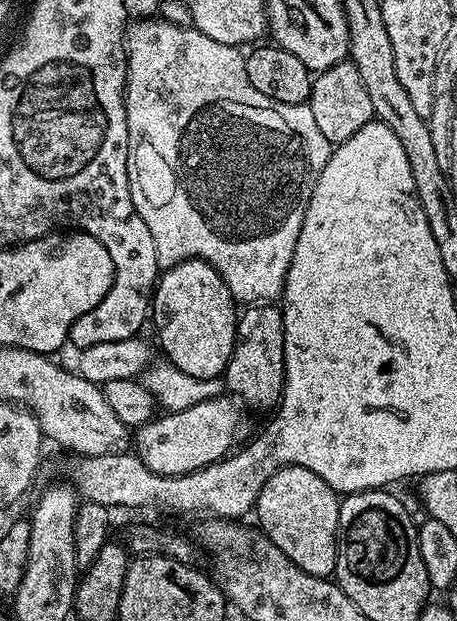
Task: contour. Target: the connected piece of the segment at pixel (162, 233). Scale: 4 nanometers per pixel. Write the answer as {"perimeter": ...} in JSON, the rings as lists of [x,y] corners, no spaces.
{"perimeter":[[[162,18],[136,19],[126,29],[125,47],[129,190],[137,214],[141,214],[145,226],[149,226],[149,234],[153,234],[153,246],[157,246],[160,269],[166,270],[186,260],[200,259],[213,266],[217,274],[221,274],[225,286],[229,286],[236,301],[247,306],[278,301],[283,295],[289,262],[293,262],[293,250],[297,250],[297,234],[301,234],[301,222],[305,222],[305,210],[309,206],[313,186],[321,170],[325,170],[325,162],[329,162],[333,151],[333,146],[327,141],[325,134],[321,134],[321,129],[313,119],[310,103],[273,102],[273,98],[261,94],[261,90],[255,89],[253,82],[249,82],[249,74],[245,74],[245,56],[238,47],[213,42],[213,38],[201,34],[194,26],[171,24]]]}

